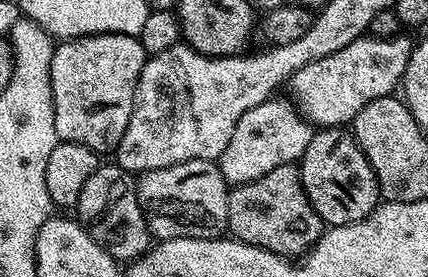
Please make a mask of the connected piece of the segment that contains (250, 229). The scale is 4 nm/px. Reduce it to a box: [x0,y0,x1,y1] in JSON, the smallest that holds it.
[226,164,324,258]

